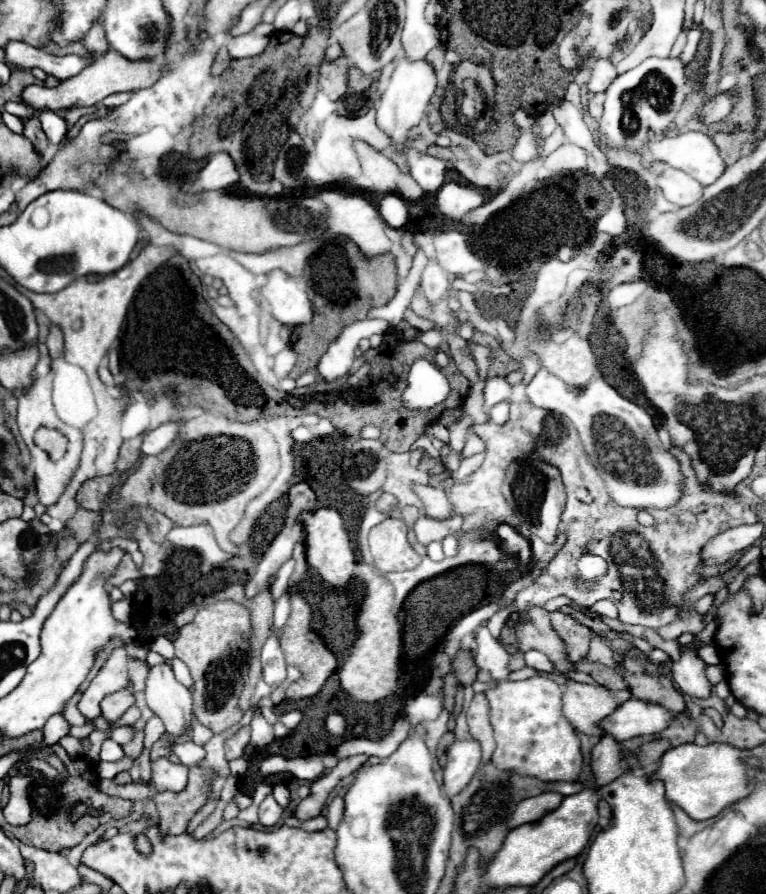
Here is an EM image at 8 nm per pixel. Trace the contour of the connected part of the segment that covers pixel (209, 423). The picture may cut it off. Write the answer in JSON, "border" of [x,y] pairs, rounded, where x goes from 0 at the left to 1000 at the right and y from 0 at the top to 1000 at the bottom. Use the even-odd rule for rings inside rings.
{"border":[[[264,462],[245,469],[227,496],[204,511],[188,511],[183,522],[170,531],[159,545],[159,558],[154,563],[138,565],[138,554],[144,543],[151,538],[154,529],[170,522],[180,511],[185,489],[162,493],[157,518],[149,531],[115,536],[102,549],[102,563],[117,572],[144,569],[149,574],[172,576],[175,567],[193,565],[227,585],[238,587],[261,587],[269,585],[279,592],[285,603],[298,601],[298,596],[311,587],[319,576],[319,569],[326,558],[339,554],[360,534],[366,525],[363,498],[352,484],[339,473],[308,473],[298,471],[290,464]],[[196,540],[196,545],[193,545]]]}

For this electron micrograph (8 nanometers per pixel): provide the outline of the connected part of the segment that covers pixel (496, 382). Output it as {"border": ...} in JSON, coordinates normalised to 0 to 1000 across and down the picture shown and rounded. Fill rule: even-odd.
{"border":[[[642,422],[634,428],[632,435],[632,453],[642,455],[653,449],[661,449],[668,442],[668,431],[661,426],[661,422]]]}

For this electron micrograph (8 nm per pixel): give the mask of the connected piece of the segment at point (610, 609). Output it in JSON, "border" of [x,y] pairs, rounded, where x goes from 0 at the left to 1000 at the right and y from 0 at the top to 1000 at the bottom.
{"border":[[[785,671],[777,674],[770,681],[762,682],[762,687],[782,686],[795,691],[807,691],[807,682],[804,678],[792,671]]]}

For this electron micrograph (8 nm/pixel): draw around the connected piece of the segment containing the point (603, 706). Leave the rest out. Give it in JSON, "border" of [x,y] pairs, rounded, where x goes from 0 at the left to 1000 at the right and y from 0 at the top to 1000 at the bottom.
{"border":[[[742,760],[734,786],[736,802],[747,809],[752,818],[765,822],[789,822],[786,815],[778,813],[778,809],[804,793],[804,773]]]}

